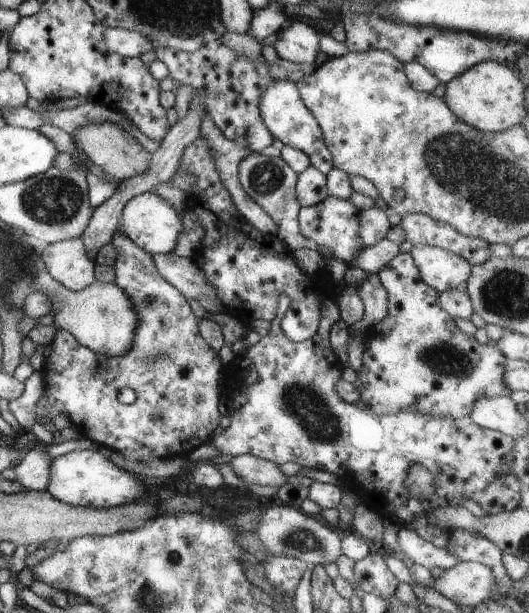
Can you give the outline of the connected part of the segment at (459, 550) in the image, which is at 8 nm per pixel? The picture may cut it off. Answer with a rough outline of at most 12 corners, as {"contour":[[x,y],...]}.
{"contour":[[450,531],[448,543],[462,562],[494,571],[501,593],[512,591],[504,553],[476,533]]}

